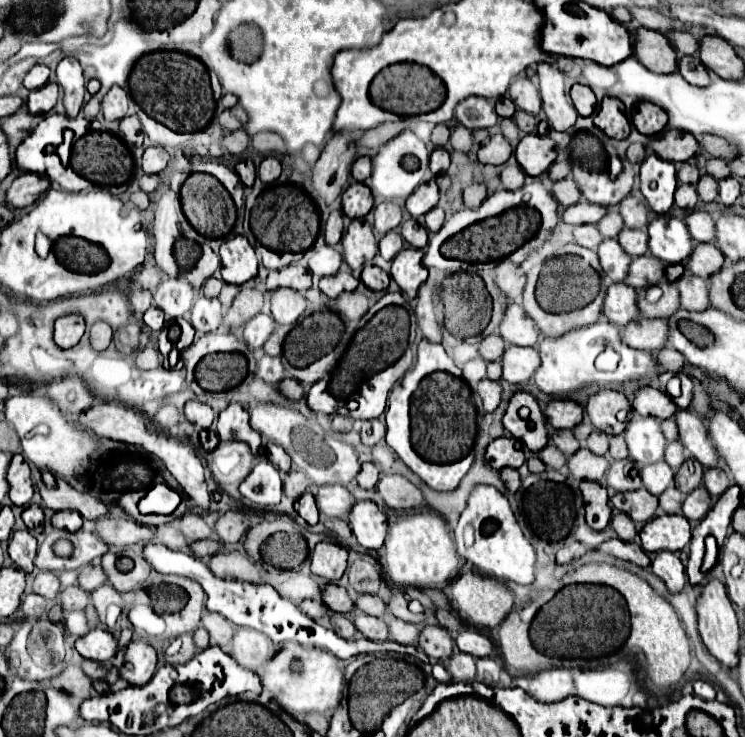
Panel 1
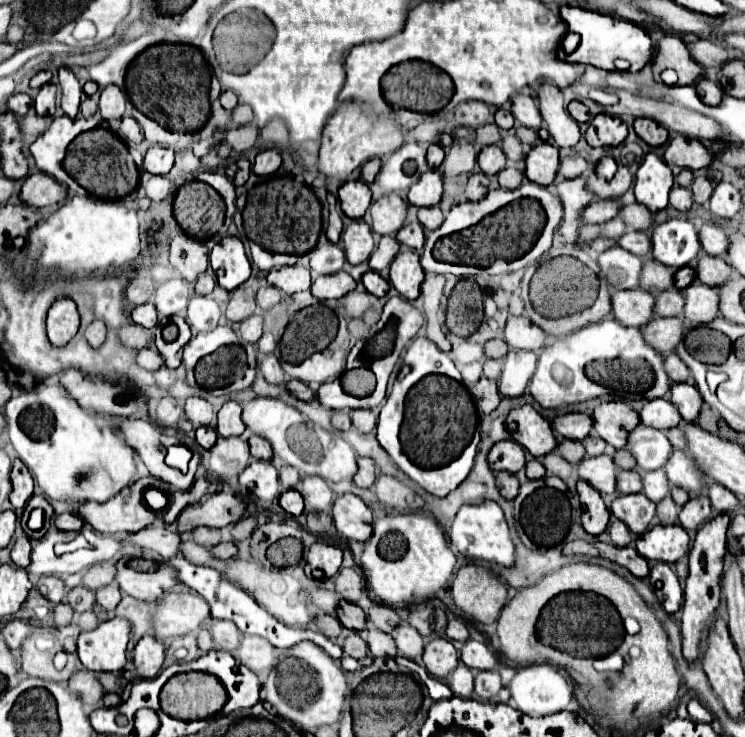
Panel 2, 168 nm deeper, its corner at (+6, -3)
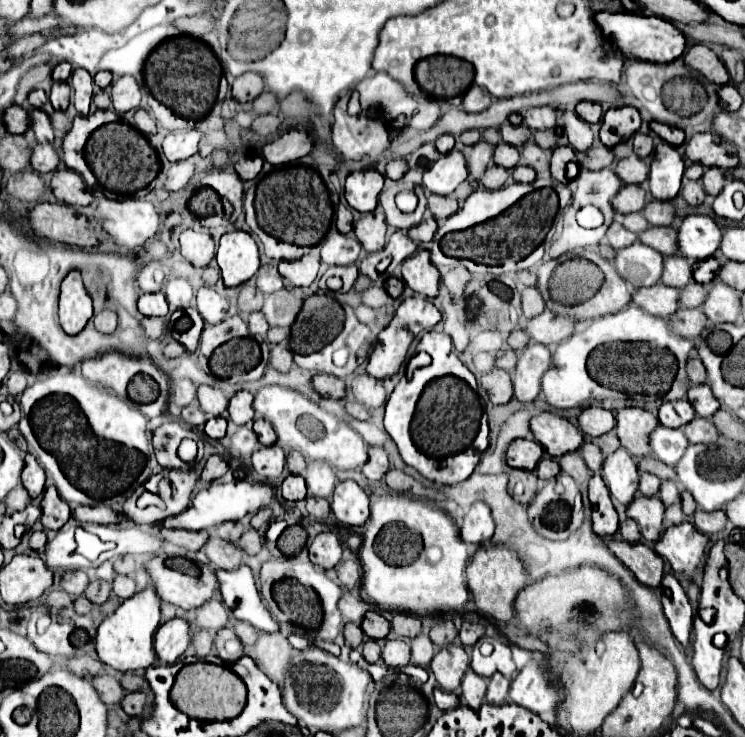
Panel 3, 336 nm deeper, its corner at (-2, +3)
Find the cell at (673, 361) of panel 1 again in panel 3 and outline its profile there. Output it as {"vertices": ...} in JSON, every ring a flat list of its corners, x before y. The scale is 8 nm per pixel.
{"vertices":[[699,358,691,360,691,364,687,364,687,374,689,374,689,380,693,384,703,384,705,382,705,368,703,368,703,362]]}

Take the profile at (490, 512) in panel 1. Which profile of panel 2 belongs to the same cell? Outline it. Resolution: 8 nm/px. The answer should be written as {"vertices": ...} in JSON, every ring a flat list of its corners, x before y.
{"vertices":[[485,500,475,506,461,506,449,530,449,540,455,546,455,550,461,552,469,562,501,566,507,570,515,566,515,546,511,542,503,510,497,502]]}

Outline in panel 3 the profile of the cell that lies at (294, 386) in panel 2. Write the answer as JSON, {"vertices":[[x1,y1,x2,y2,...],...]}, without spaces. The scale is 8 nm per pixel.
{"vertices":[[327,374,315,376,313,386,325,398,343,398,345,396,345,382,337,380,333,376,327,376]]}

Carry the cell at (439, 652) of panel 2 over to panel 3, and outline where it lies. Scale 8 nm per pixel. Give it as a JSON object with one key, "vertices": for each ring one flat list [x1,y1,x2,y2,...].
{"vertices":[[455,644,441,648,431,660,431,672,439,688,445,692,455,692,459,688,467,666,469,666,469,654,465,652,463,646]]}

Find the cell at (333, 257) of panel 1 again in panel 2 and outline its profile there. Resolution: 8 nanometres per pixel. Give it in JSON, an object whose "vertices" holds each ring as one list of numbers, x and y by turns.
{"vertices":[[325,236,319,238,319,244,309,252,311,258,311,270,317,274,335,274,341,270,345,262,345,252,341,242,334,244]]}

